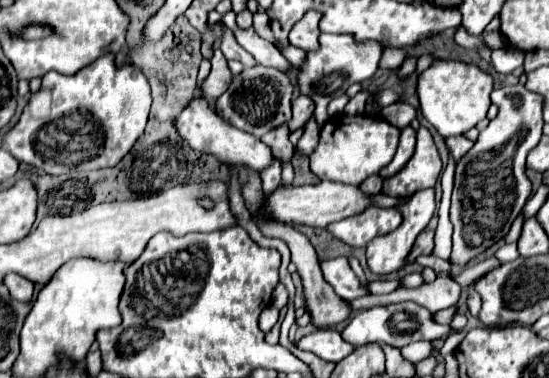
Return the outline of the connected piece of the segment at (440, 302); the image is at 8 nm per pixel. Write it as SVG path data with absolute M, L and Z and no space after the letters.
M436 277L434 283L424 283L418 289L396 289L388 295L368 295L356 301L350 301L350 309L368 309L374 305L388 305L388 303L402 303L402 301L414 301L426 307L430 313L438 313L442 309L452 307L460 297L462 287L452 281L452 277Z

